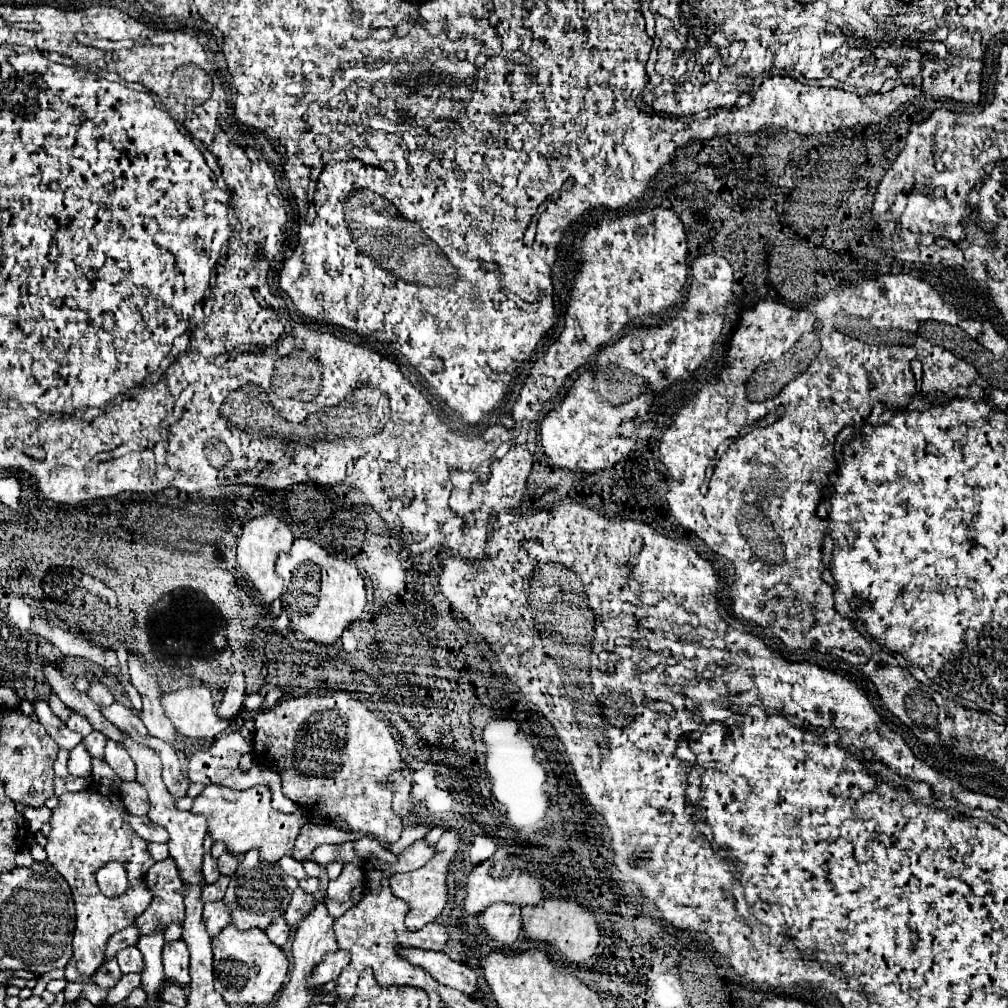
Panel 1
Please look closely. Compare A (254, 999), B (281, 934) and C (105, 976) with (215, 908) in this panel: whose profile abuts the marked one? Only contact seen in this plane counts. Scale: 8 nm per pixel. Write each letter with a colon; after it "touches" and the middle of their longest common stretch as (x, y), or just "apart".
A: touches (221, 929)
B: apart
C: apart

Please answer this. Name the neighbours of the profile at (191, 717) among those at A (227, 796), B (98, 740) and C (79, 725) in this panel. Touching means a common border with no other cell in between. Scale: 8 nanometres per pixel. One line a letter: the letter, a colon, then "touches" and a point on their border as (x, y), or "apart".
A: apart
B: apart
C: apart

